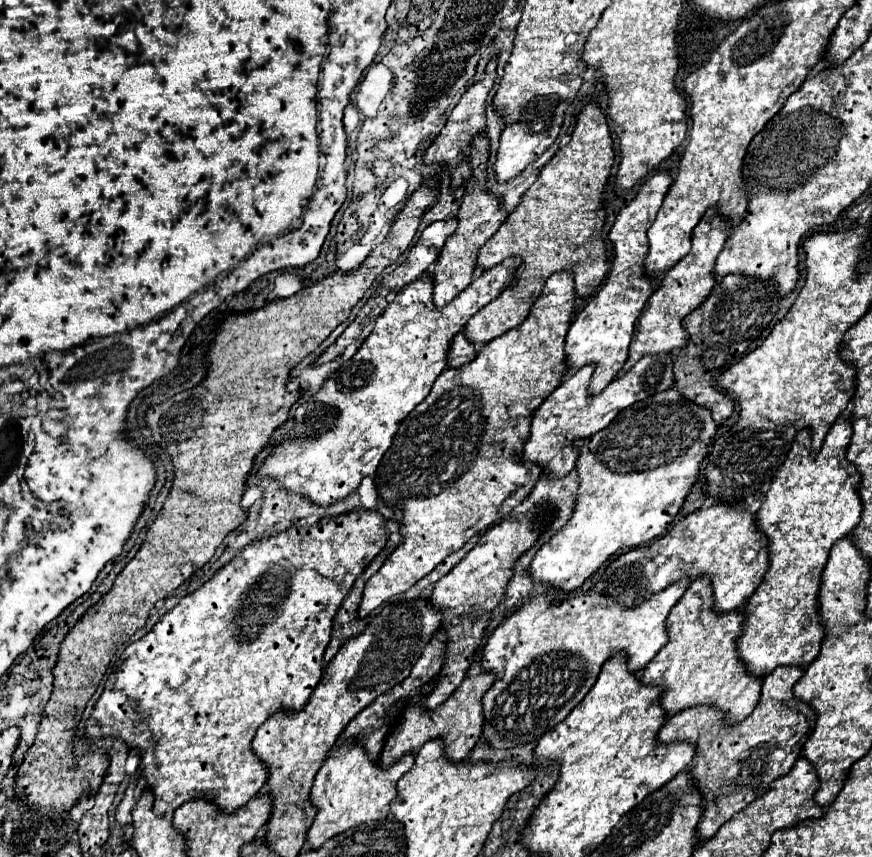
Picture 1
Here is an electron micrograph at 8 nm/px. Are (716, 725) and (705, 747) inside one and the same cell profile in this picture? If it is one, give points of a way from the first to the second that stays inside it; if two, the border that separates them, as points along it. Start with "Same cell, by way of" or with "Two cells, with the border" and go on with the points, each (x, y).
Same cell, by way of (710, 737)

